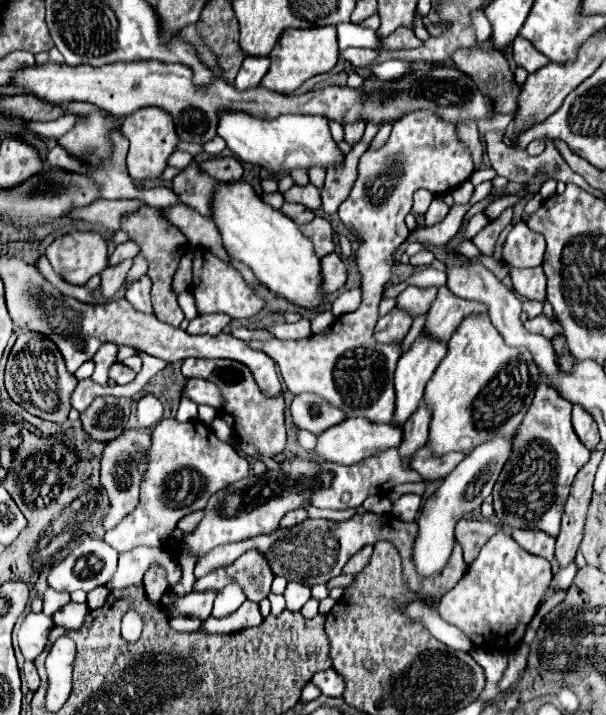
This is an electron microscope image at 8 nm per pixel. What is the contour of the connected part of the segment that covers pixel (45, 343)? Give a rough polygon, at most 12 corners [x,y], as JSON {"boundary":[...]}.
{"boundary":[[18,335],[6,389],[40,419],[66,421],[76,375],[52,339]]}

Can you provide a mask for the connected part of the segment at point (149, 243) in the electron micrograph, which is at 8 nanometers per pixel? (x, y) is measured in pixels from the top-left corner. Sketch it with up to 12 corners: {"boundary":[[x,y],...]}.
{"boundary":[[158,207],[124,215],[153,283],[154,315],[180,327],[172,277],[186,253],[184,233]]}

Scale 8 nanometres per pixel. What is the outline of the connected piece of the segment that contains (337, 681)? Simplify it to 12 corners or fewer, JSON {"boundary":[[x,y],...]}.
{"boundary":[[334,669],[318,671],[312,683],[328,697],[340,697],[344,679]]}

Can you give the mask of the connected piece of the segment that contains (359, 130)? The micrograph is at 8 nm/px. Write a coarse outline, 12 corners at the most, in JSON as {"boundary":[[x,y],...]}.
{"boundary":[[364,123],[344,127],[344,141],[356,145],[364,135]]}

